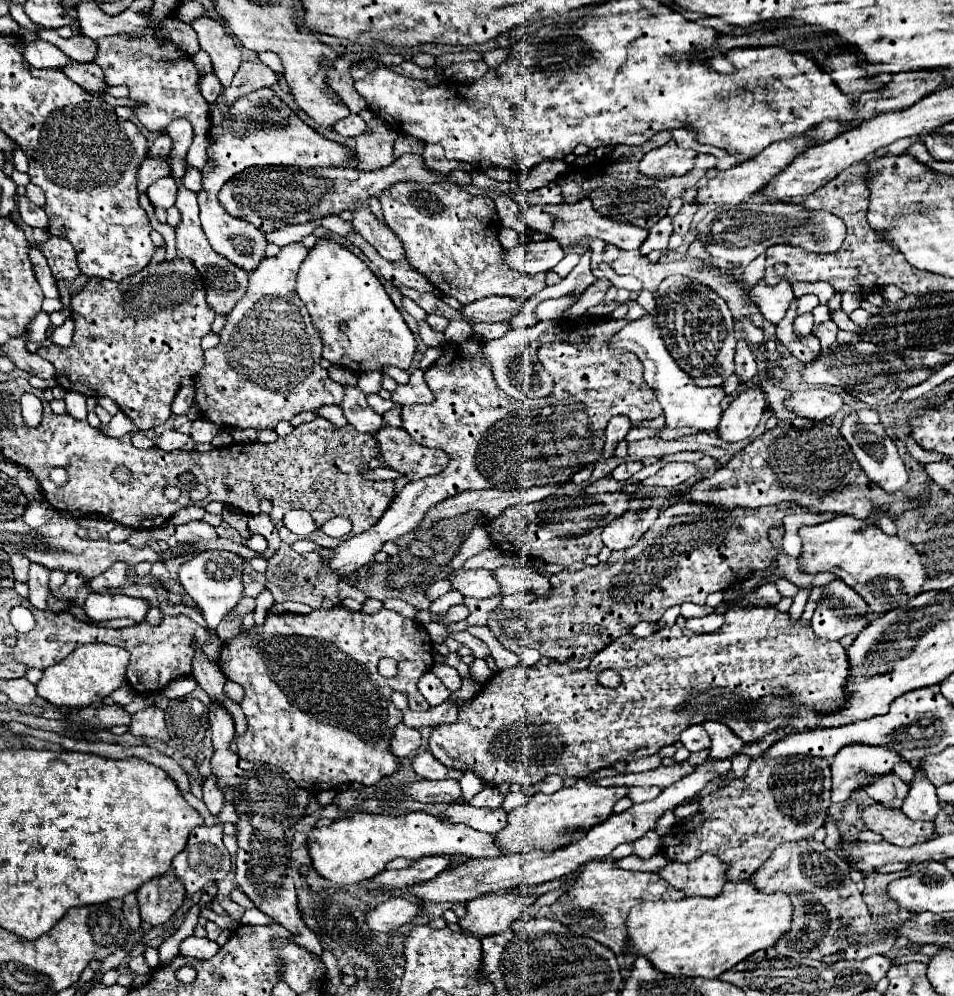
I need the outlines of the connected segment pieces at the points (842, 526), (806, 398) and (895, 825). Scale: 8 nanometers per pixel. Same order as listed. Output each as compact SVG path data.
M837 516L815 526L801 526L799 536L803 542L799 570L807 574L833 572L859 596L863 596L875 614L883 614L905 604L921 592L921 586L927 580L921 556L915 554L911 544L907 544L901 536L883 534L877 526L865 526L865 522L851 516Z
M811 388L811 390L793 392L787 400L783 400L783 404L795 416L811 418L811 420L825 420L841 410L843 400L835 392Z
M871 804L863 810L861 820L867 830L877 832L883 840L895 846L913 846L935 836L933 822L913 822L901 810L889 810L883 804Z

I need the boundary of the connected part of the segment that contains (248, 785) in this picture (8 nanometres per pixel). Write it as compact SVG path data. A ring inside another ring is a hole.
M217 702L209 704L209 724L213 732L213 746L215 746L215 754L211 758L211 770L217 776L221 790L227 786L237 788L235 802L233 802L239 814L239 822L237 822L239 850L235 854L237 884L257 906L257 910L271 916L277 924L285 926L291 932L289 940L295 940L301 948L313 952L315 956L321 956L323 948L317 936L303 924L297 908L297 894L293 886L291 856L289 856L295 824L301 820L309 804L309 792L299 788L295 782L291 782L291 778L279 772L279 768L261 762L241 760L237 754L233 754L229 750L229 742L233 740L235 724L231 714L219 708Z

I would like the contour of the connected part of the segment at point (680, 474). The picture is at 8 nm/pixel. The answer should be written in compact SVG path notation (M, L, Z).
M673 462L667 464L663 470L659 470L655 476L647 478L645 484L655 484L655 486L665 486L665 488L673 488L683 484L687 478L691 478L697 472L695 464L689 462Z

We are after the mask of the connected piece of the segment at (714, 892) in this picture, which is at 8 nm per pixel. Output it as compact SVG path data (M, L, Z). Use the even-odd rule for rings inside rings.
M701 854L693 862L669 862L659 870L659 876L667 880L673 888L681 890L685 896L715 898L723 892L727 880L727 862L717 854Z

